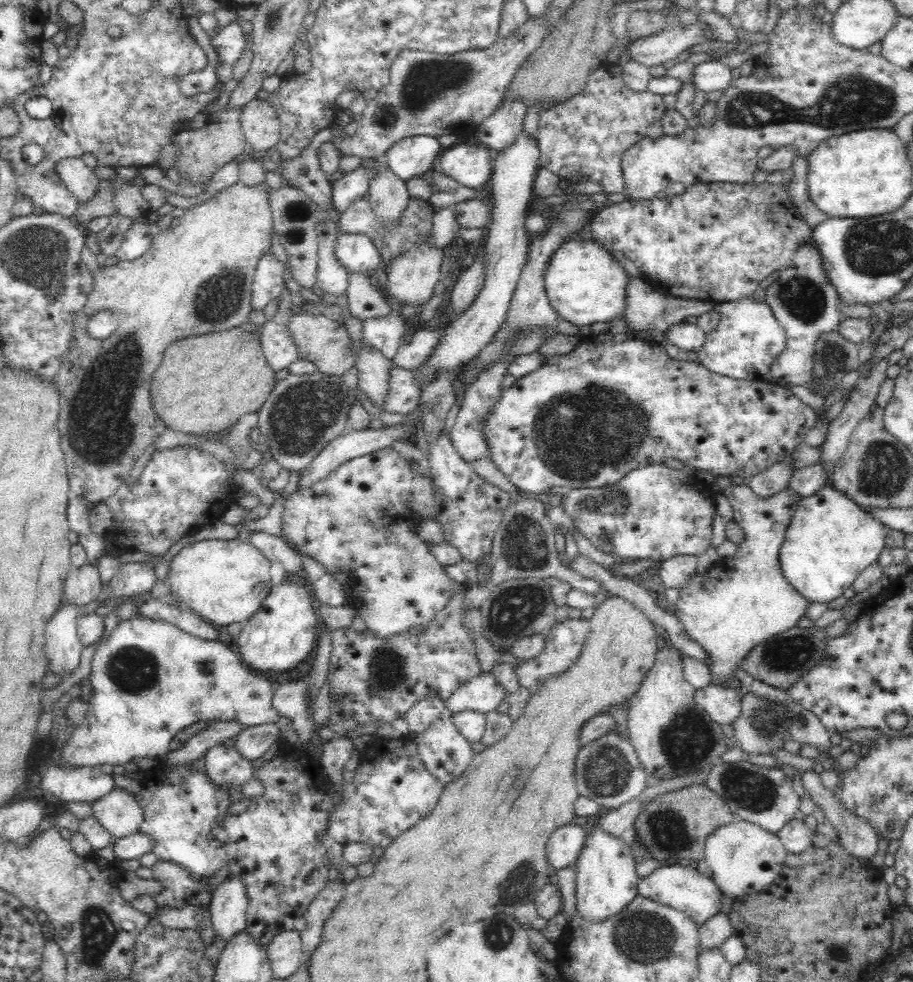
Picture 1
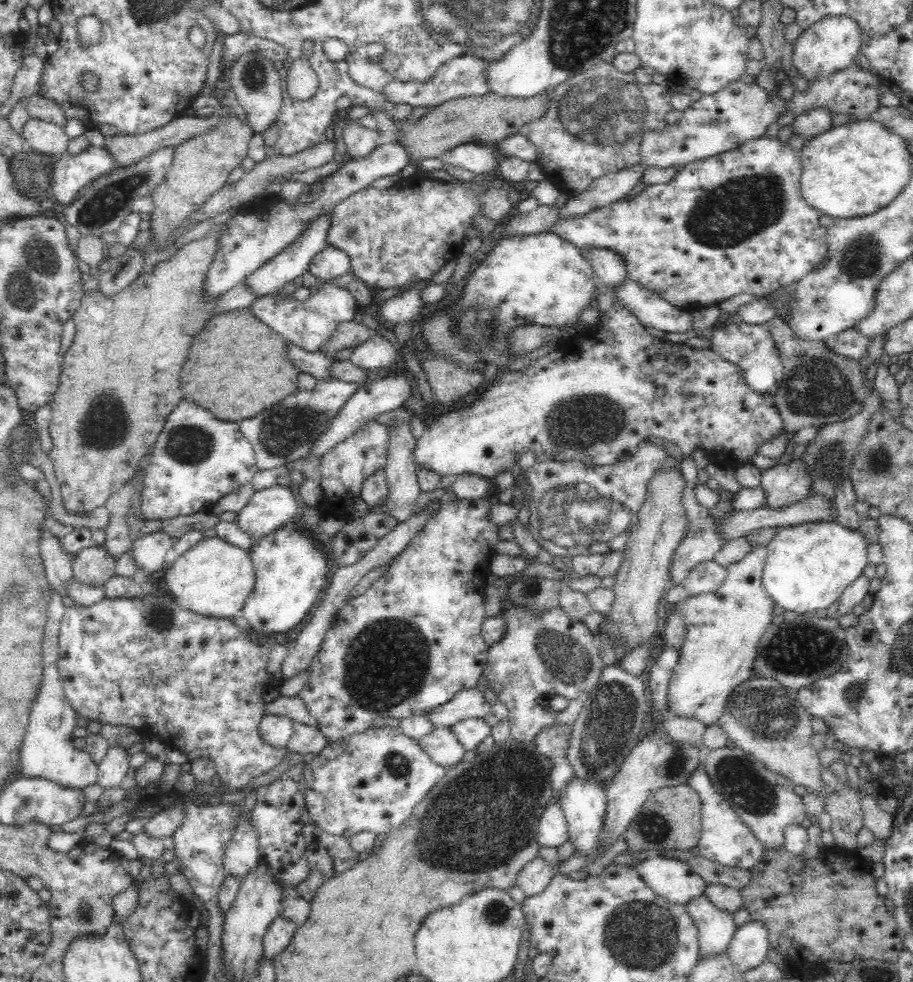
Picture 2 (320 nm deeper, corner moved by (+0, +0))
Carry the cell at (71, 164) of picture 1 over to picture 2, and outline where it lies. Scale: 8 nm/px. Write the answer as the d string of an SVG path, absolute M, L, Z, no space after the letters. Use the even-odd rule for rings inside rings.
M29 116L26 124L22 126L20 135L26 140L28 148L41 152L42 154L53 154L61 156L66 150L68 136L63 128L53 122L45 122L35 116Z

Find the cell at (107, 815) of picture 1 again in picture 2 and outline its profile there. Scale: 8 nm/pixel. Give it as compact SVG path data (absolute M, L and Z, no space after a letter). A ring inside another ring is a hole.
M112 745L107 747L107 753L98 767L97 783L103 789L124 785L126 772L130 770L128 749Z

